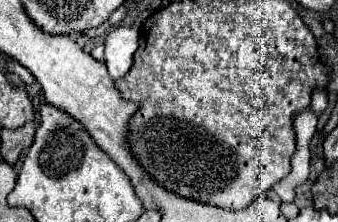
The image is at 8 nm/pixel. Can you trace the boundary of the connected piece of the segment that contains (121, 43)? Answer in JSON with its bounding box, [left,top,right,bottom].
[104,25,138,79]

